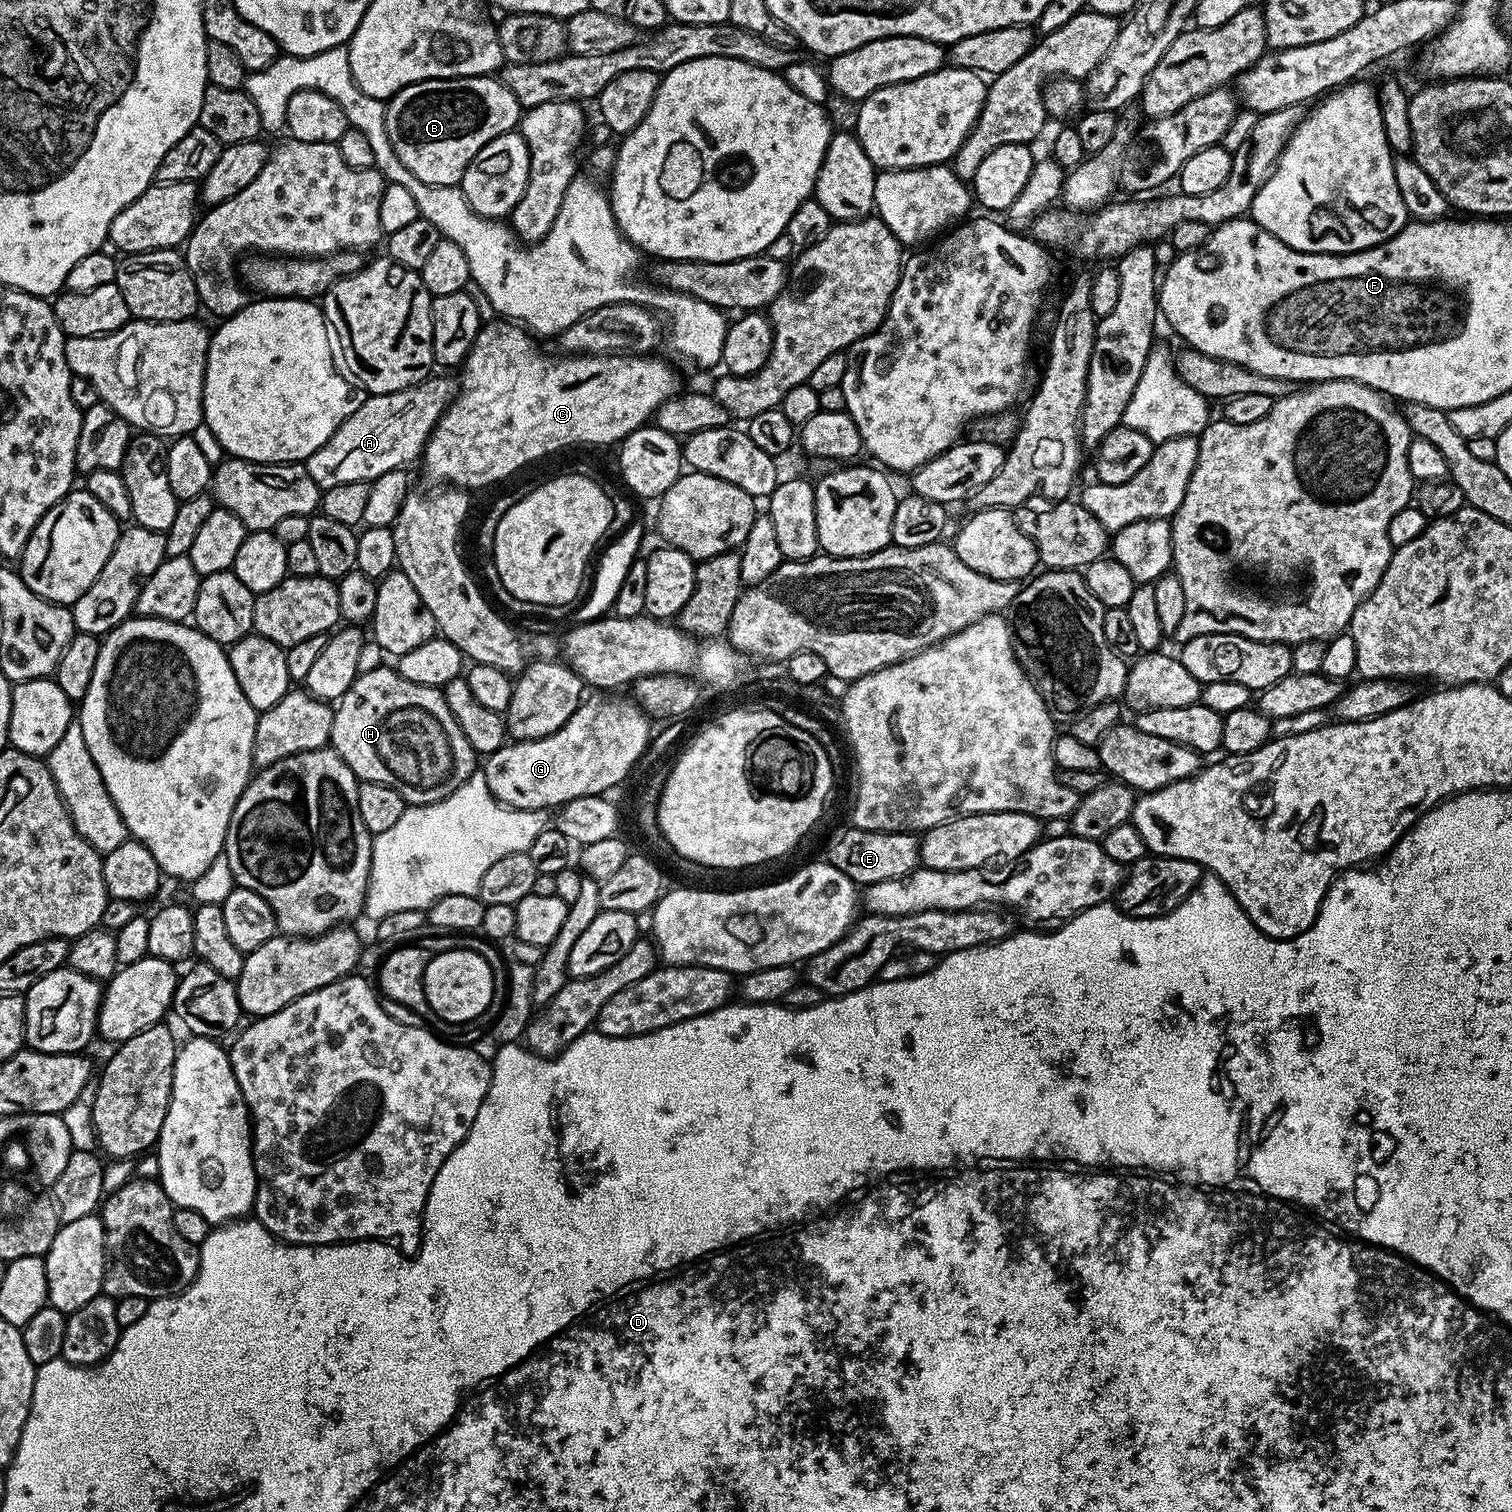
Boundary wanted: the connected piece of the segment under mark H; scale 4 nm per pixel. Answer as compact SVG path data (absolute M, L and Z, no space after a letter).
M392 666L361 672L356 677L350 690L346 690L346 694L335 705L330 744L357 778L361 781L382 782L382 786L398 790L408 806L433 804L454 794L454 790L467 782L478 768L478 754L470 742L466 742L462 726L454 722L454 714L450 714L450 706L446 706L443 691L410 682L402 678Z

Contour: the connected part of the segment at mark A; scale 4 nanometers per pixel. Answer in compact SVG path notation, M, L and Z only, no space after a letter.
M433 374L421 384L415 384L406 390L381 396L369 395L364 404L358 406L358 410L354 410L354 414L350 414L350 418L346 418L346 422L338 426L338 430L334 430L332 437L317 452L308 456L306 467L310 478L314 478L314 482L323 490L330 486L342 486L342 482L371 482L390 470L408 466L411 460L419 461L430 434L451 404L453 395L453 381L451 384L446 377L439 374Z

